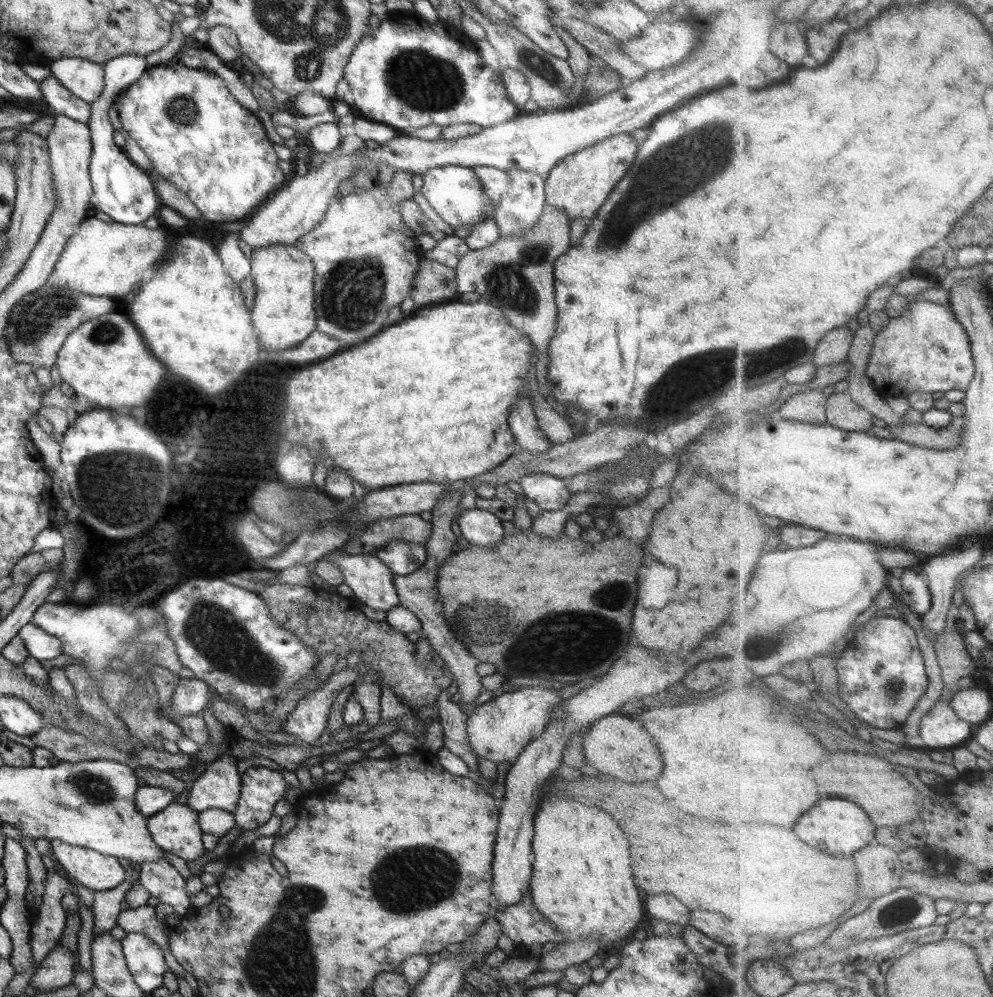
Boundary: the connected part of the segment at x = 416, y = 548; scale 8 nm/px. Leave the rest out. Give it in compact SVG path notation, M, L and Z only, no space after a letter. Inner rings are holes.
M396 539L382 546L375 553L393 574L404 576L418 570L426 562L427 549L420 543Z

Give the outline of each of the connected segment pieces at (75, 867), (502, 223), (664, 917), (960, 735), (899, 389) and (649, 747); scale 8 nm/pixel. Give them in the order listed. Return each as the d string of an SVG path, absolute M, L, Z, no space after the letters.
M52 839L50 846L67 874L89 890L113 890L126 881L126 870L116 857L58 839Z
M510 169L510 190L500 198L494 221L500 227L500 238L520 235L540 220L545 205L546 176Z
M668 894L647 896L646 912L662 922L674 922L683 927L690 925L691 910L684 906L678 898Z
M938 701L922 718L920 739L928 747L950 753L974 738L972 722L960 718L952 701Z
M918 299L904 314L891 318L889 326L878 334L875 342L866 374L886 397L908 398L910 394L918 391L929 393L967 391L975 380L977 362L974 360L971 335L952 306Z
M617 713L590 724L582 744L582 755L590 766L622 782L646 782L662 774L662 756L656 746L655 738L636 717Z

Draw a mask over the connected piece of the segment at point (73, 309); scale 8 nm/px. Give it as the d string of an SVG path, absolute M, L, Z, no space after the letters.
M45 286L26 294L10 311L3 338L12 350L16 362L32 364L50 370L55 365L58 351L66 338L84 322L108 314L114 310L114 302L109 297L92 296L82 292L62 289L50 289Z

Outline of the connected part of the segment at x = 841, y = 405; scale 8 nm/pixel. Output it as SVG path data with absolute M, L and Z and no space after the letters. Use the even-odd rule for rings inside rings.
M849 391L833 393L829 398L829 422L851 431L871 432L874 428L872 411L865 410Z

